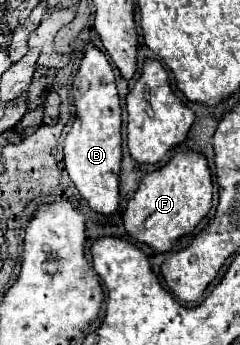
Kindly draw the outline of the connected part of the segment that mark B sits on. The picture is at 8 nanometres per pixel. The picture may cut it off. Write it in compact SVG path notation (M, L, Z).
M88 45L82 65L74 77L74 99L78 121L64 139L64 165L80 195L100 215L114 215L120 203L120 161L122 161L122 109L116 91L112 65L102 51Z

